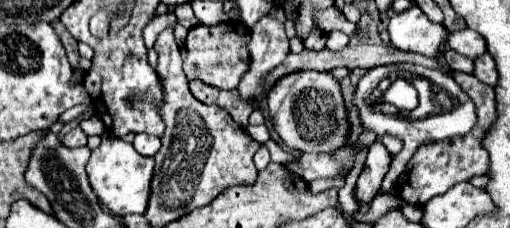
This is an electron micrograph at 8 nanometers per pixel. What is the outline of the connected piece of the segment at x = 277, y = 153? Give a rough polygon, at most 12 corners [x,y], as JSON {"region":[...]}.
{"region":[[271,139],[264,144],[275,163],[294,162],[300,153],[284,150],[279,143]]}

